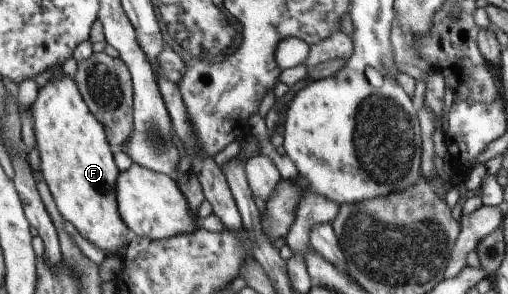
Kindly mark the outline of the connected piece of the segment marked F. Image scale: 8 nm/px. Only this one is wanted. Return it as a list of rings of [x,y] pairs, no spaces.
[[[65,75],[54,83],[47,82],[42,89],[38,89],[37,97],[31,105],[34,123],[34,138],[39,151],[40,174],[43,176],[53,201],[65,221],[69,221],[77,233],[103,251],[123,256],[128,244],[130,232],[119,215],[116,204],[115,180],[118,174],[113,161],[112,150],[105,137],[102,125],[87,109],[85,102],[77,91],[75,82]]]

